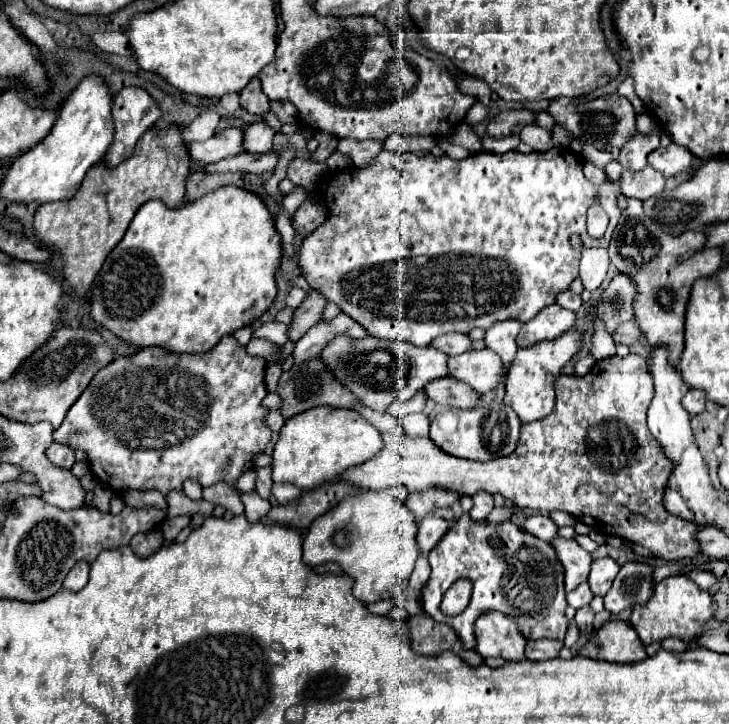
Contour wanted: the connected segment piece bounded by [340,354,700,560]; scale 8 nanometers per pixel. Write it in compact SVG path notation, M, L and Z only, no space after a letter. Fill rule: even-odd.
M628 354L628 356L610 356L610 358L604 358L604 360L598 360L594 364L594 368L590 370L590 374L584 376L584 378L574 378L574 376L564 376L564 374L558 376L556 382L554 382L554 390L556 390L556 400L554 400L552 414L548 414L548 416L544 416L536 422L522 424L518 446L510 456L496 458L496 460L490 460L490 462L474 462L474 460L464 460L464 458L456 458L456 456L450 456L446 452L440 452L440 448L436 448L436 444L432 444L430 438L410 438L410 436L404 436L404 434L386 434L384 436L384 448L372 460L366 460L358 466L348 468L340 476L340 480L348 482L352 486L356 484L356 488L362 490L362 492L364 490L384 490L384 488L392 488L392 486L400 486L400 484L406 486L410 492L420 492L420 488L440 486L440 488L452 488L452 490L456 490L460 494L466 494L466 496L472 496L480 490L486 490L490 494L502 494L506 500L512 500L518 508L538 510L540 514L548 514L552 510L564 510L564 512L572 514L576 520L588 524L592 530L598 530L598 532L604 532L604 534L614 534L614 536L620 536L622 540L628 540L632 544L640 544L640 546L648 548L650 552L654 552L658 558L664 558L664 560L692 560L692 558L698 558L700 550L698 550L698 544L694 542L694 534L696 534L696 530L700 530L700 526L692 524L688 520L680 520L678 516L672 516L662 504L662 492L664 492L664 484L668 482L672 462L664 456L664 452L656 444L656 440L652 440L652 434L648 432L648 426L646 426L646 410L648 410L650 400L654 396L654 382L652 382L652 374L650 374L646 358L638 356L638 354Z

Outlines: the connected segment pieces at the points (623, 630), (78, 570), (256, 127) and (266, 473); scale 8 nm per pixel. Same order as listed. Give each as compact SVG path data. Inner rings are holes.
M626 622L604 624L588 642L582 644L580 654L618 664L642 662L648 656L636 630Z
M78 562L78 564L68 572L68 576L66 576L66 580L64 580L64 588L66 588L66 590L72 590L72 592L82 590L82 588L86 586L86 582L88 582L88 572L90 572L88 562Z
M266 122L250 124L244 130L244 152L270 154L270 152L274 152L272 140L274 140L274 130Z
M254 466L254 472L256 472L256 492L262 498L270 498L270 494L272 494L272 478L270 478L270 472L272 472L272 468L270 466L266 466L266 468Z

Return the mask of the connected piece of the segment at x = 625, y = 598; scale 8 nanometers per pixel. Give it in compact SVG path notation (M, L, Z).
M642 562L622 564L612 588L604 596L604 608L612 614L618 614L622 610L630 610L636 604L648 602L654 588L654 582L650 580L652 570L654 568L650 564Z

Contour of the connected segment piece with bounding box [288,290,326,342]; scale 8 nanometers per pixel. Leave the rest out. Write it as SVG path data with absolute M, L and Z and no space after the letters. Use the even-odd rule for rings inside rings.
M316 290L304 298L304 302L294 310L294 318L288 328L288 340L298 342L314 324L322 320L326 298L320 296Z

